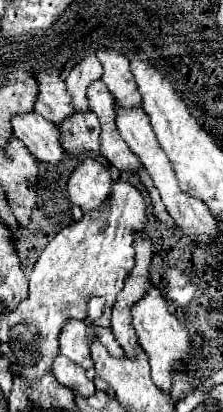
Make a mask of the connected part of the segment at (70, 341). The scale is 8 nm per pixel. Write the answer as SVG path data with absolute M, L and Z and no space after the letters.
M67 321L61 329L59 335L59 349L61 355L83 367L85 371L93 367L93 357L91 357L91 343L87 337L87 325L83 321Z

